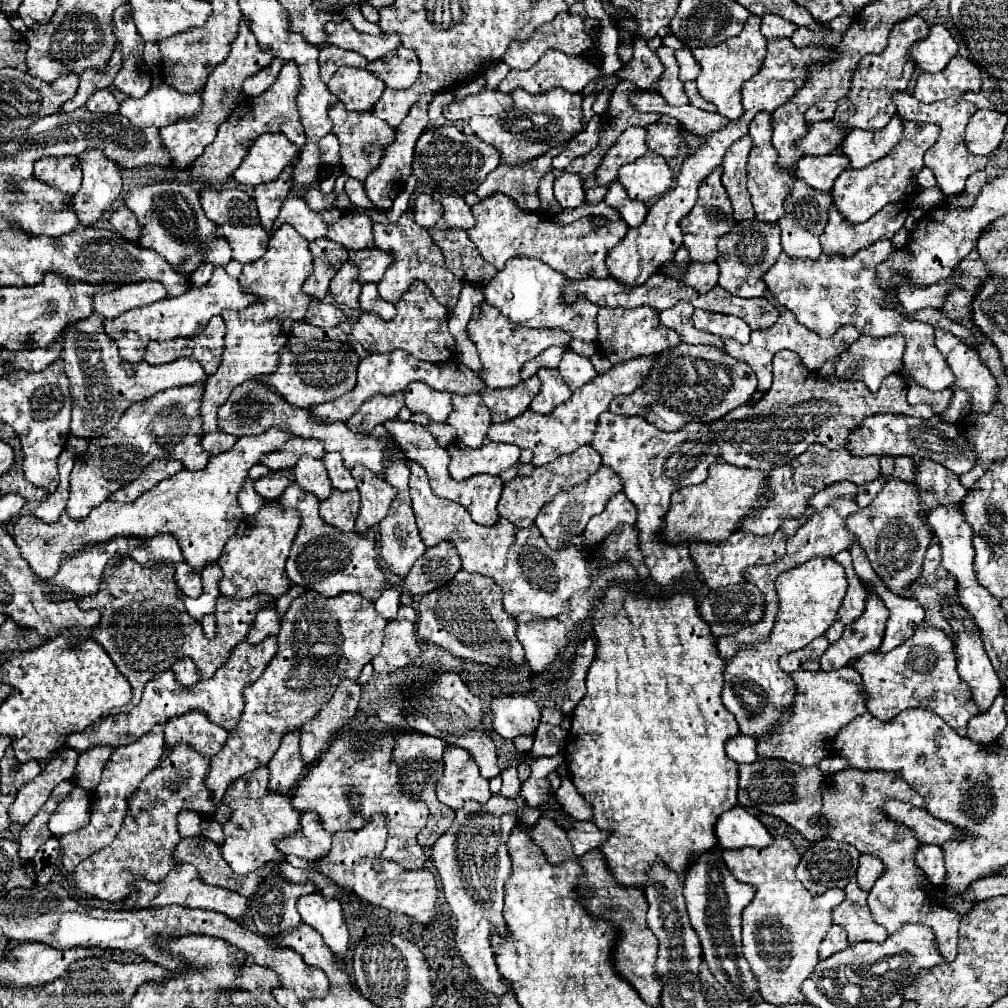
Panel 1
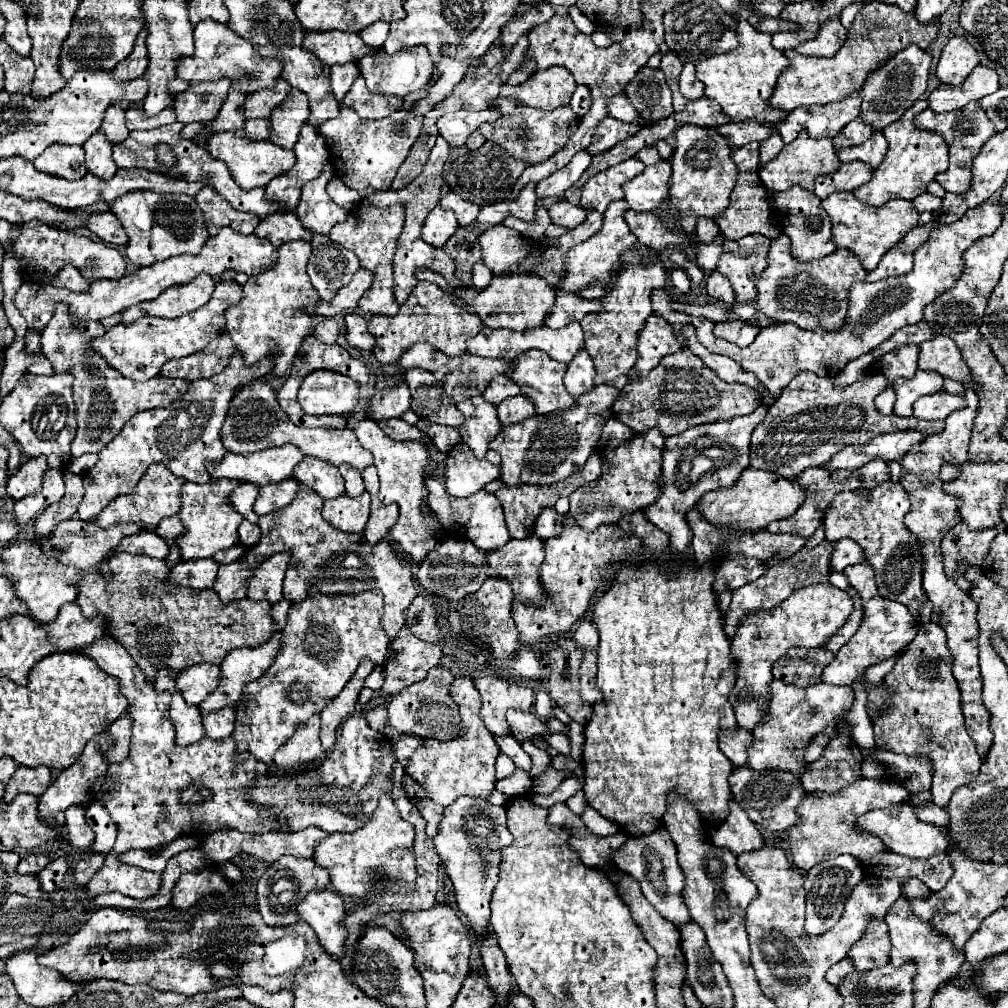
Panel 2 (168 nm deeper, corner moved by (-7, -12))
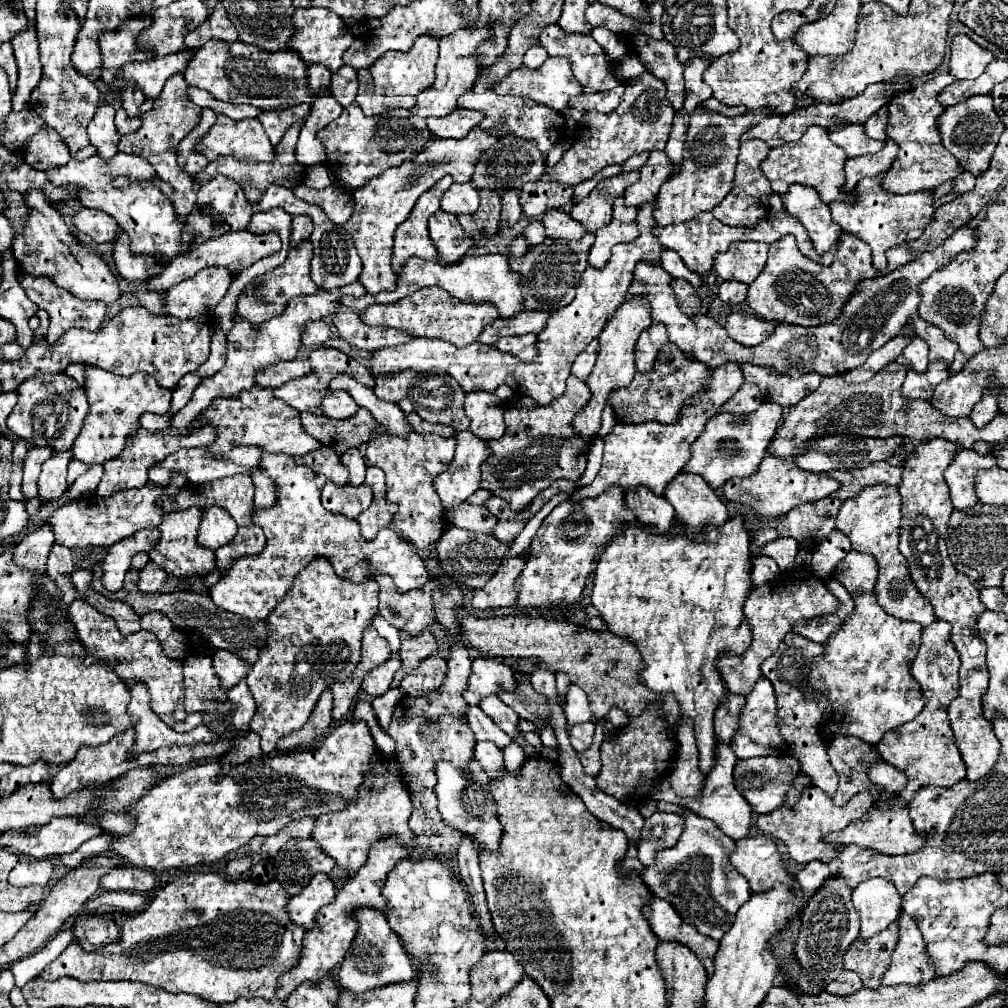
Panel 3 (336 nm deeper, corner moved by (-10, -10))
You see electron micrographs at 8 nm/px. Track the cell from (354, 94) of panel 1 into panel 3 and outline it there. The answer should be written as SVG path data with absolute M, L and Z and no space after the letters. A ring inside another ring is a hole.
M358 70L358 96L356 104L362 108L366 116L376 116L382 114L390 108L412 108L416 98L414 96L380 96L374 94L374 80L370 78L368 70Z

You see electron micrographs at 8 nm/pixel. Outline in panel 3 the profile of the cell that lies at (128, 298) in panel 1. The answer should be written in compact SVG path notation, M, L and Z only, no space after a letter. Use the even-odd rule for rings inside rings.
M204 268L194 278L188 278L168 290L166 310L180 320L212 318L216 304L224 298L232 282L226 268Z

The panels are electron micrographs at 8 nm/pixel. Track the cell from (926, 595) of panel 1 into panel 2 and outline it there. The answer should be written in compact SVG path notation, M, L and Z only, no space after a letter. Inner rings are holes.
M965 522L951 528L943 538L943 556L945 556L945 576L953 578L961 590L971 590L971 584L963 578L963 564L981 566L983 558L989 552L993 538L1007 528L999 524L983 532L971 532Z

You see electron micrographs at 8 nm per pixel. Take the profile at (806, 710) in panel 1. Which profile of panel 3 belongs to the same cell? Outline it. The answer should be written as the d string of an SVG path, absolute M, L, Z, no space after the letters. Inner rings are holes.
M760 678L754 686L754 690L746 696L746 706L742 708L742 722L738 726L738 734L734 734L734 742L730 742L732 750L740 760L748 760L754 756L766 756L766 754L786 754L786 742L778 732L776 724L776 696L774 688L766 678Z

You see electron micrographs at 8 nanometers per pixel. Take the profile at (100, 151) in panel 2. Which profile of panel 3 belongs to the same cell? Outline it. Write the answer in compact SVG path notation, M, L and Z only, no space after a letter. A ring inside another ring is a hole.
M100 104L96 110L94 120L88 124L88 138L98 148L98 156L104 160L110 160L114 154L118 154L118 140L120 134L114 126L114 106Z

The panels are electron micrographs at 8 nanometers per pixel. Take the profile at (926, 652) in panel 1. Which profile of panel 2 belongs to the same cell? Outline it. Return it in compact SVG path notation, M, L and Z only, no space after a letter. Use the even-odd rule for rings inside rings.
M927 622L919 626L919 632L915 640L907 646L907 650L899 656L897 664L893 670L885 676L883 686L889 690L889 704L887 710L873 718L873 728L875 728L875 744L881 748L887 748L897 754L913 754L913 756L931 756L933 762L933 804L945 808L953 796L953 792L969 784L977 774L981 766L981 758L975 750L975 742L969 738L965 732L965 720L963 720L963 710L961 710L961 692L957 686L957 680L953 678L953 658L947 648L945 640L945 630L939 624ZM929 728L933 732L931 740L925 740L921 736L921 730Z

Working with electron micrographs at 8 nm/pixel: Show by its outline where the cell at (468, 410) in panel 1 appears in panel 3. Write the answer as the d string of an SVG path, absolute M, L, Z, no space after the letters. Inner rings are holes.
M484 390L480 392L470 392L466 394L464 402L466 416L470 418L470 432L482 440L494 440L502 438L506 426L502 420L504 404L496 394L486 394Z

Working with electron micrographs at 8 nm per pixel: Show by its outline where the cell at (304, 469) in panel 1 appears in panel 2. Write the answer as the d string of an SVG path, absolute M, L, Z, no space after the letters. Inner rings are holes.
M305 458L301 464L297 464L293 476L301 484L305 484L313 492L317 492L323 500L345 494L343 476L339 474L339 470L333 464L329 464L325 460Z

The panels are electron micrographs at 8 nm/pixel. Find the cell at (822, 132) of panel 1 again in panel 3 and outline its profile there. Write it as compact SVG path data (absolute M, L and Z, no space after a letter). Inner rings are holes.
M880 108L876 114L872 114L864 128L866 128L866 134L874 140L886 140L886 126L888 126L888 108Z

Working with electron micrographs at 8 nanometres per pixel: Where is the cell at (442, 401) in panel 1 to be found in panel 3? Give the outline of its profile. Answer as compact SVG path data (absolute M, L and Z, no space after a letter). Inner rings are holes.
M420 372L408 390L408 398L414 404L414 412L426 422L444 424L456 432L468 430L470 426L470 418L464 414L464 390L458 386L458 382L454 382L454 378L450 378L450 374Z

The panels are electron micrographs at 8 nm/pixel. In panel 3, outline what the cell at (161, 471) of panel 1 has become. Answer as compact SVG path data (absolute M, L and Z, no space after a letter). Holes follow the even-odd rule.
M176 474L174 484L164 490L154 486L144 486L138 490L120 490L110 498L82 498L74 504L70 502L60 506L44 522L54 530L56 544L62 544L70 550L78 550L86 546L112 546L114 542L120 542L122 538L128 538L142 528L158 526L162 522L164 512L162 508L156 506L156 500L164 494L176 494L184 486L186 480L180 474Z

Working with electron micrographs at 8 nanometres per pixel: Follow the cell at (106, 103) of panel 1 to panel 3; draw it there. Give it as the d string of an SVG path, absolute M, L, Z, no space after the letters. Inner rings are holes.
M122 108L116 110L116 128L118 128L120 134L132 134L132 132L136 132L140 126L142 126L140 116L130 118Z

